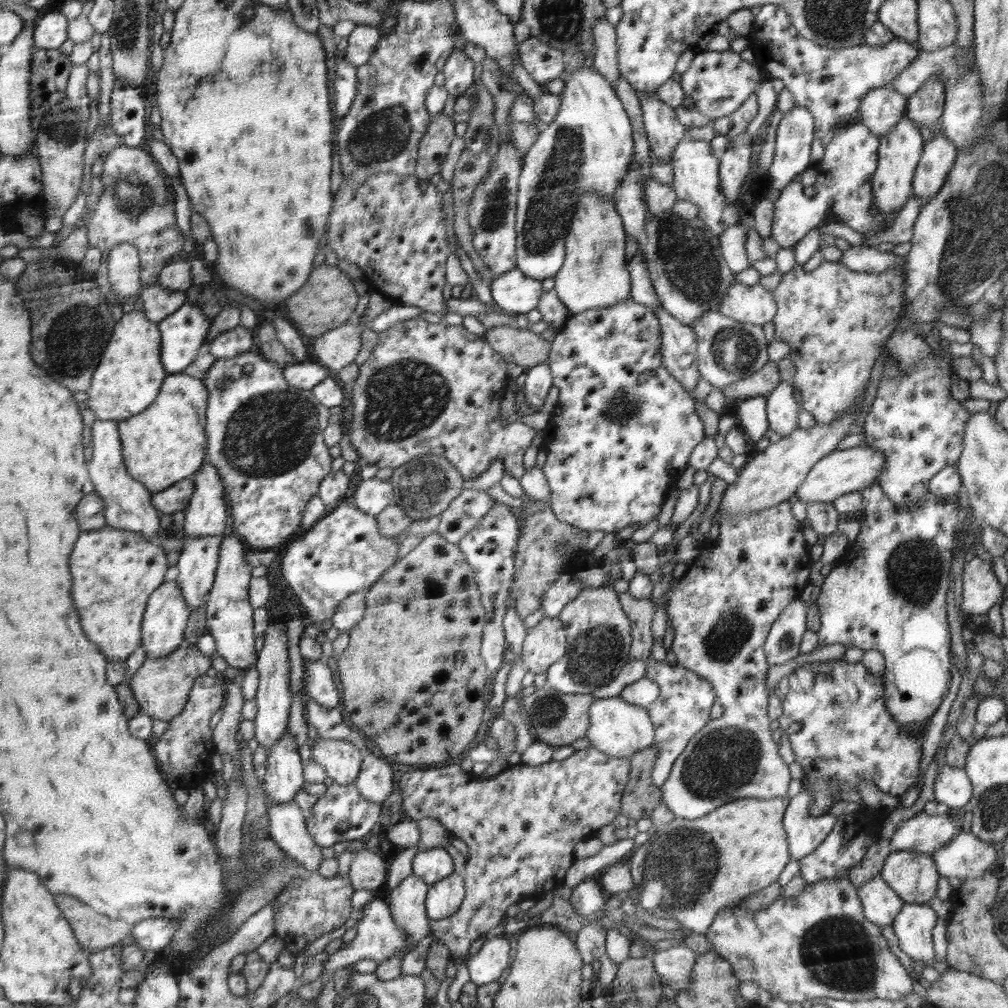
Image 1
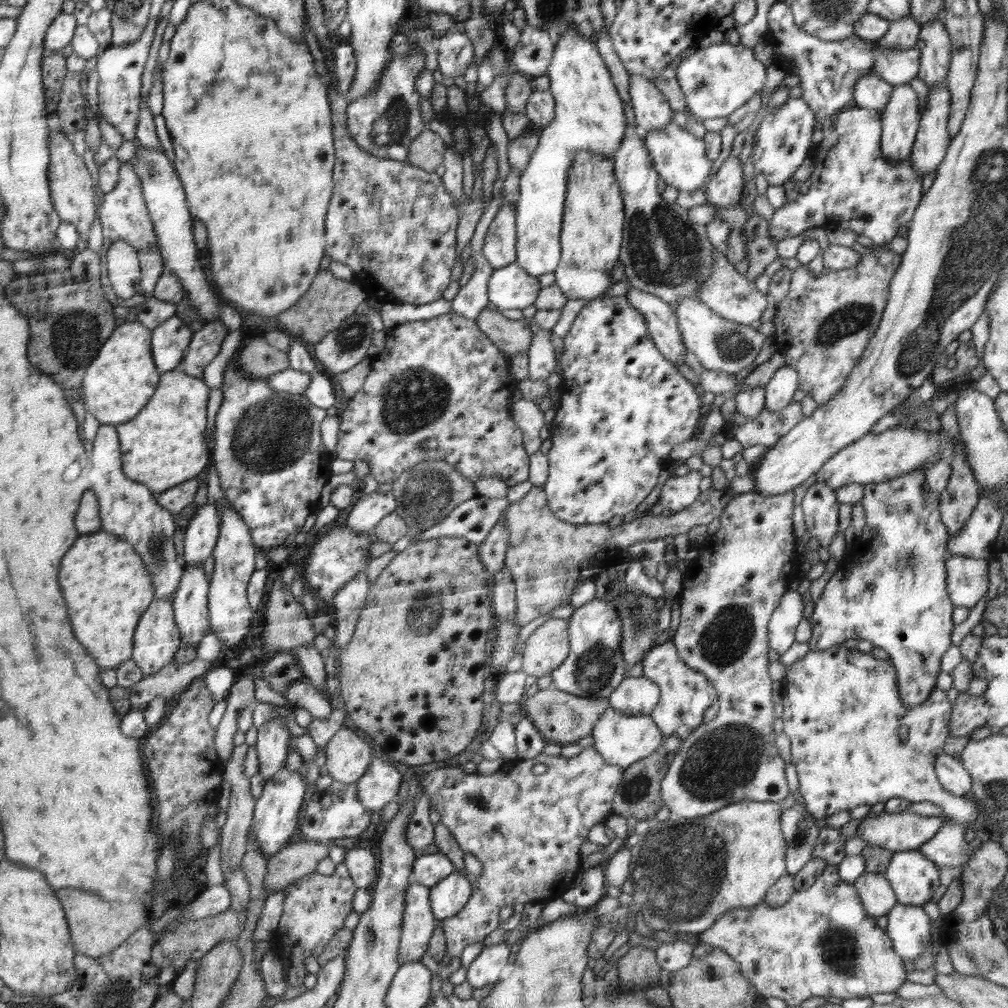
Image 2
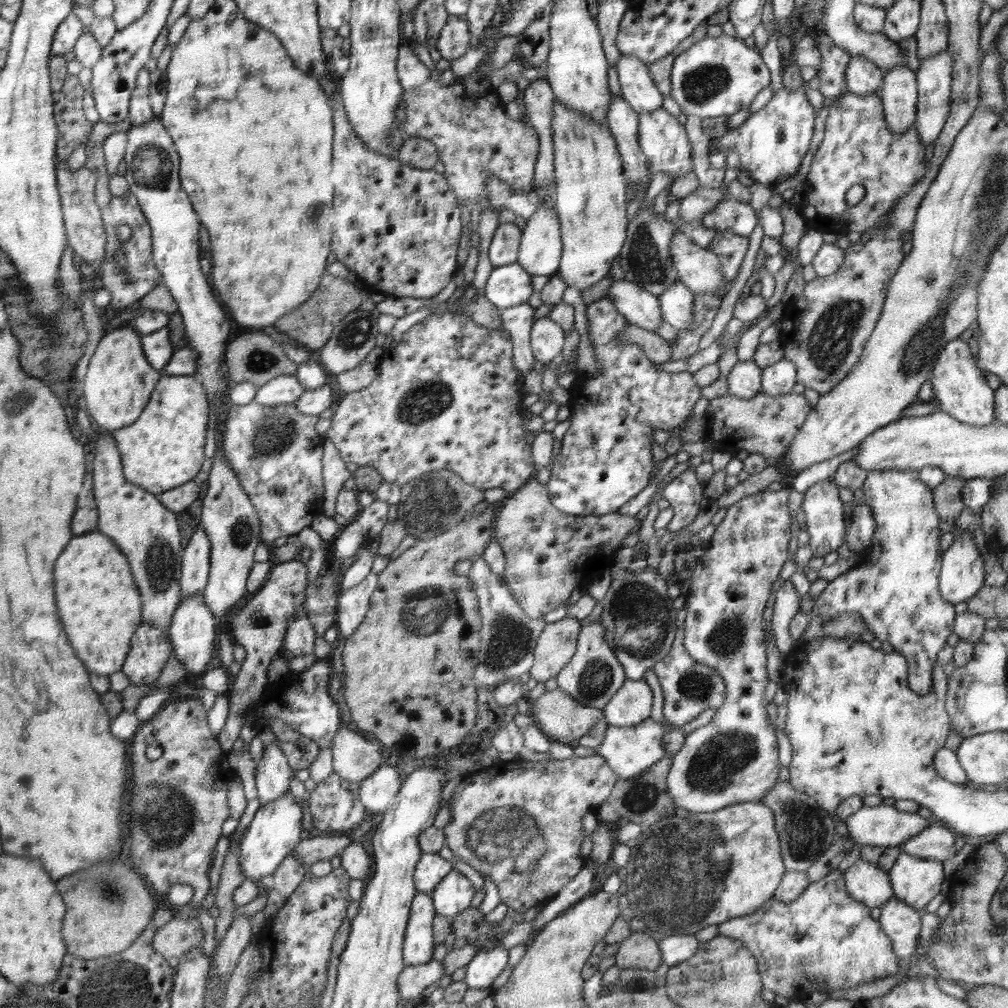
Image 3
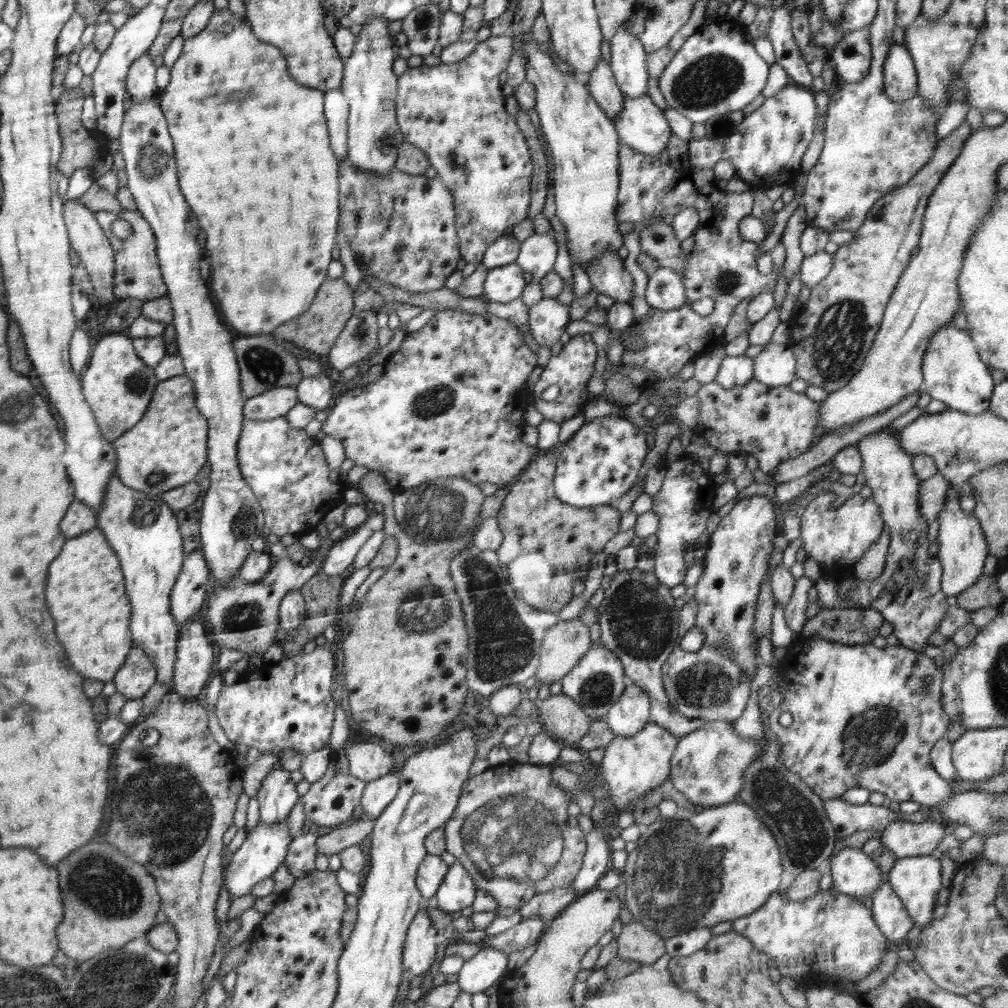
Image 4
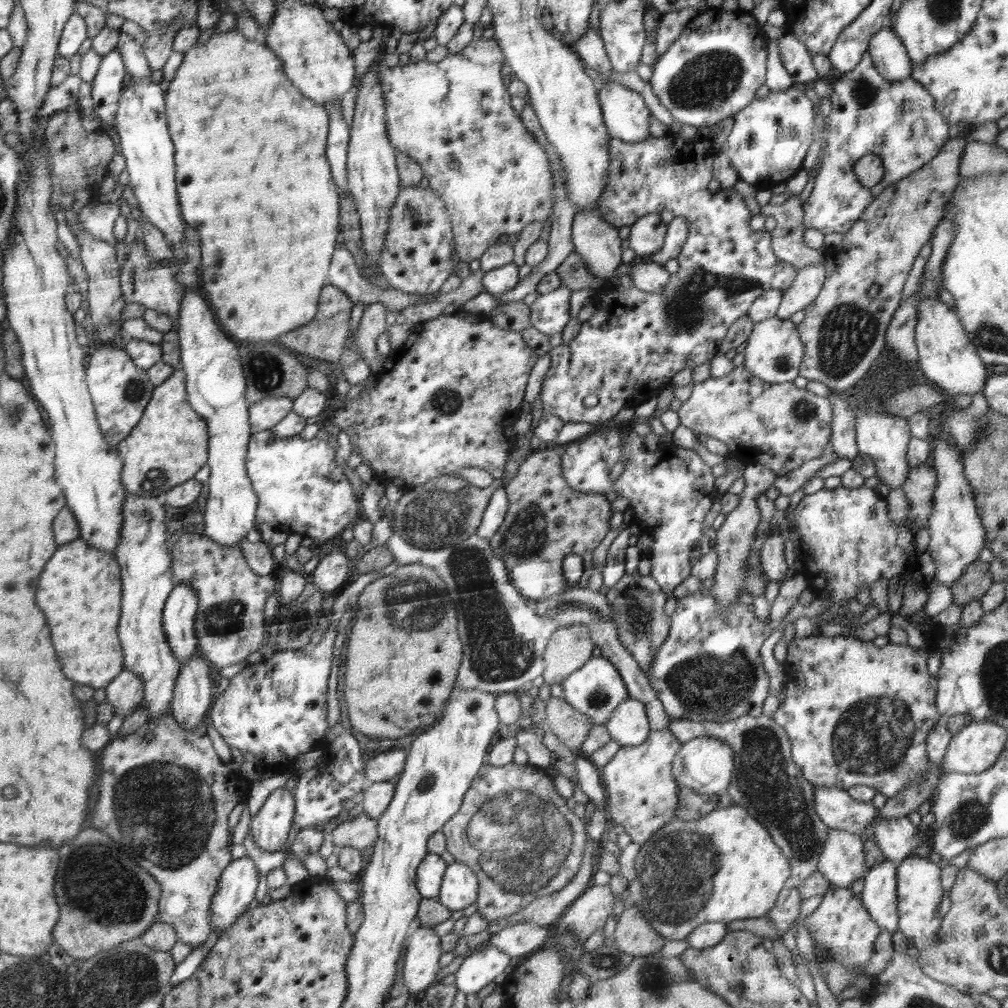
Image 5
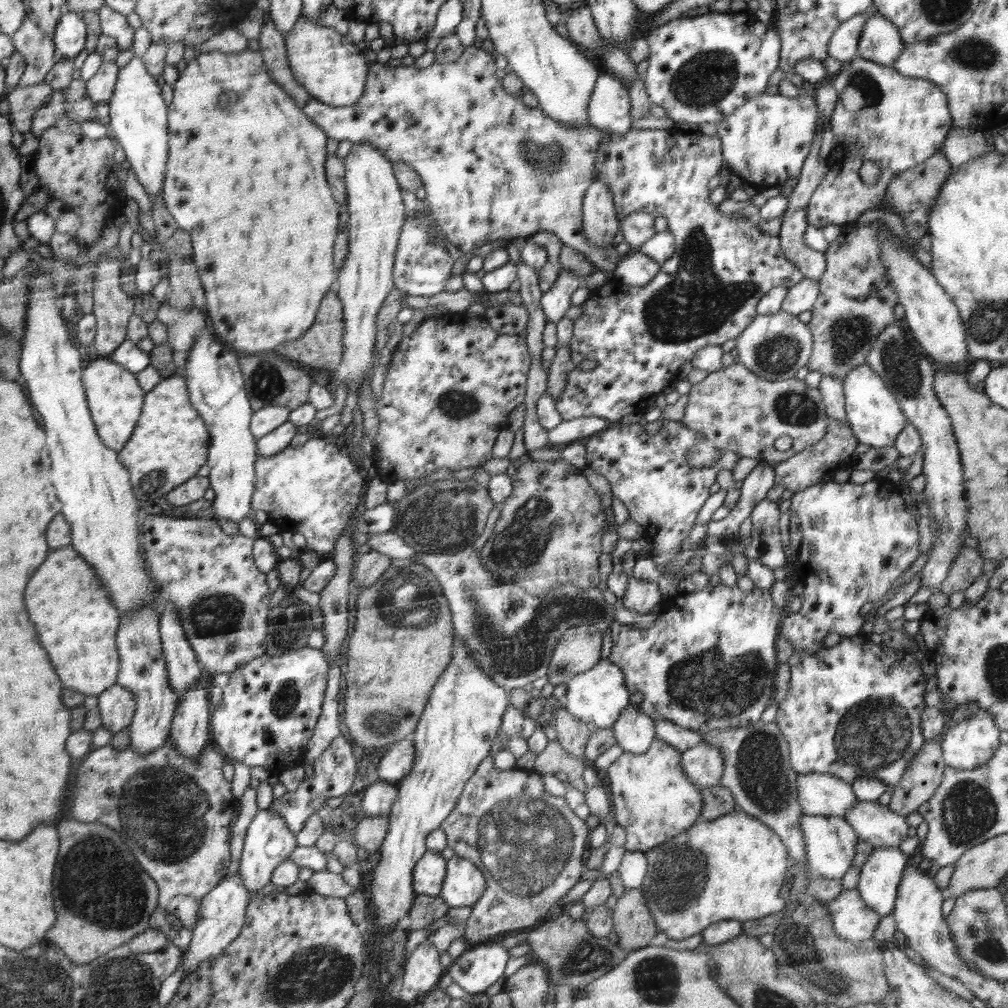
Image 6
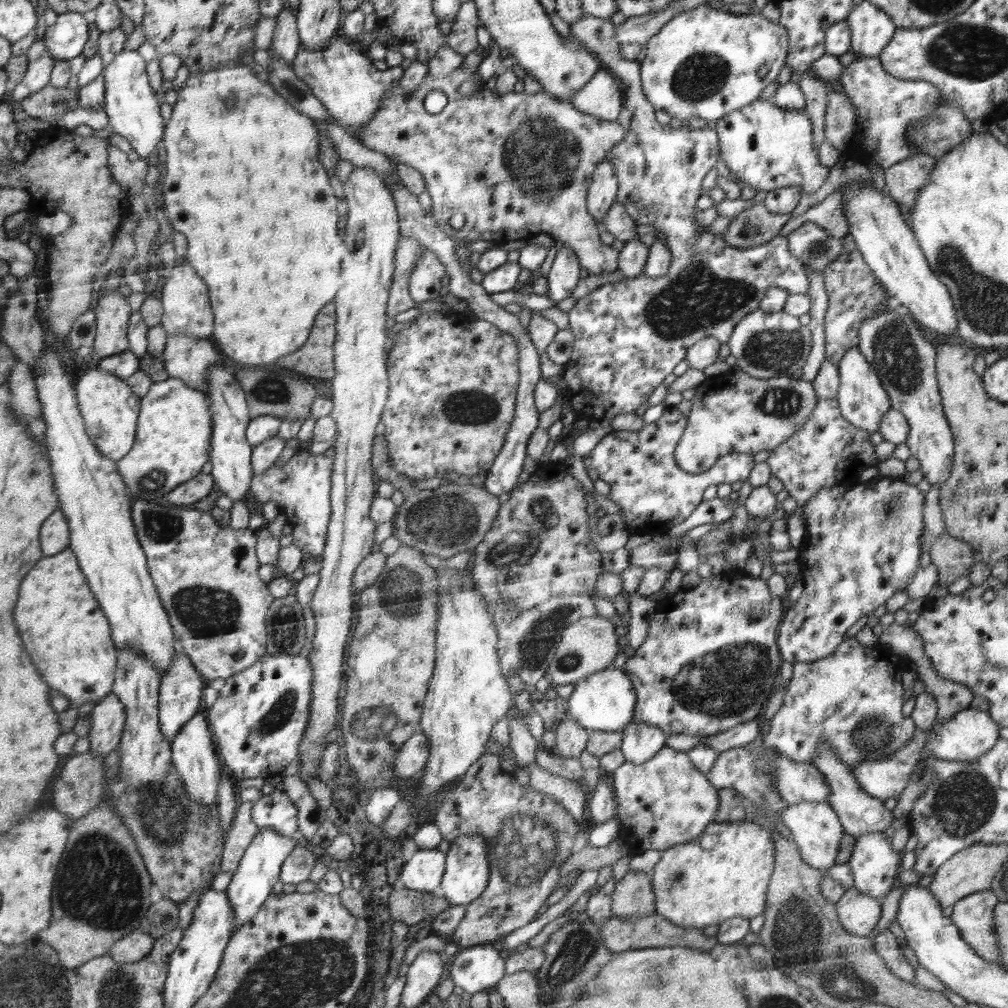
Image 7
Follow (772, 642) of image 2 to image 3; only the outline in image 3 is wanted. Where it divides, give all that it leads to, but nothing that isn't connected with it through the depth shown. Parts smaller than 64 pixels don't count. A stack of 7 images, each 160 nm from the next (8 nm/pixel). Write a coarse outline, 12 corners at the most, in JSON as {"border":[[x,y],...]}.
{"border":[[786,580],[774,596],[772,631],[776,649],[790,652],[788,625],[801,597]]}

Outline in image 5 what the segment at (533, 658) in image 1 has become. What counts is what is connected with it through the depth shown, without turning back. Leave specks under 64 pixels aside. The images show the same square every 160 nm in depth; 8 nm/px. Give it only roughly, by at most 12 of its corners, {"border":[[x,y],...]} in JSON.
{"border":[[562,627],[546,649],[546,684],[593,658],[592,632]]}

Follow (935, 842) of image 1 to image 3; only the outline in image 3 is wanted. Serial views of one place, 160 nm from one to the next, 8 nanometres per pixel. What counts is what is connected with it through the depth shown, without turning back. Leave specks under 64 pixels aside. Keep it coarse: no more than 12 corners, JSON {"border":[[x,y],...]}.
{"border":[[881,803],[846,820],[861,845],[895,846],[930,822]]}

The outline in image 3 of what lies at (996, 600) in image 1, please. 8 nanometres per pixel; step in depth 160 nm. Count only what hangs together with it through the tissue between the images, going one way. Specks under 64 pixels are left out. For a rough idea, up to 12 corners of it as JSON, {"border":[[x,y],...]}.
{"border":[[972,532],[942,555],[939,592],[956,605],[980,591],[985,572]]}

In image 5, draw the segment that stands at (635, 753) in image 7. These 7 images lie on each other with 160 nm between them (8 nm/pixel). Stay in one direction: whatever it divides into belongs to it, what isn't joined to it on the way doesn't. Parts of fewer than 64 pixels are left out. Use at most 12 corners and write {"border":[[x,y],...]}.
{"border":[[632,697],[605,726],[621,746],[651,732],[644,703]]}

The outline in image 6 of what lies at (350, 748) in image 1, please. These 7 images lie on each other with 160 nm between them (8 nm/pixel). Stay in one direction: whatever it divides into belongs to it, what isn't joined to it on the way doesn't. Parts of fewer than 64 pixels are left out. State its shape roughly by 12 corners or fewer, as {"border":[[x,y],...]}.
{"border":[[413,735],[392,745],[379,759],[380,781],[394,783],[411,770]]}

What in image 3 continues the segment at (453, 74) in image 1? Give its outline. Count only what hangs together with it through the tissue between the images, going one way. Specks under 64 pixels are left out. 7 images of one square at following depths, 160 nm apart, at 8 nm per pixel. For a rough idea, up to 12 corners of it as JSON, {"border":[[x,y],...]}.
{"border":[[448,15],[435,44],[442,64],[470,48],[469,22]]}

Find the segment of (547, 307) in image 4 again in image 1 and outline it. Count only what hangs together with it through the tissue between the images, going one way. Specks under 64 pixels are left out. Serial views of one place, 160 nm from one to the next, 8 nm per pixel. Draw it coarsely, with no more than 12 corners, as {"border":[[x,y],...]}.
{"border":[[547,362],[528,368],[525,401],[540,412],[553,381]]}

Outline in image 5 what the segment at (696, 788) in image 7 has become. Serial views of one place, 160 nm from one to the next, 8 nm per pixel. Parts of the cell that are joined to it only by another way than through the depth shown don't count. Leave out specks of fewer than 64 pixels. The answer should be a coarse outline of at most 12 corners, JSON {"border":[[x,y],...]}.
{"border":[[651,730],[602,767],[611,825],[641,845],[676,818],[683,743]]}

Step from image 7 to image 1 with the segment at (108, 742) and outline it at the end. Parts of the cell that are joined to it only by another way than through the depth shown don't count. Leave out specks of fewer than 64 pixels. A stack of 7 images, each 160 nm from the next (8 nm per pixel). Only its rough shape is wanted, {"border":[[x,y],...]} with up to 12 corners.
{"border":[[176,581],[150,596],[141,624],[147,657],[185,641],[189,606]]}

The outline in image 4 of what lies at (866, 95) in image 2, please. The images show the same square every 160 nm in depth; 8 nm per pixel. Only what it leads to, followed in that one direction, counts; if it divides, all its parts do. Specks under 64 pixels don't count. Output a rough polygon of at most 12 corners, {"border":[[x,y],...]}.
{"border":[[870,24],[829,50],[837,77],[860,82],[872,62]]}

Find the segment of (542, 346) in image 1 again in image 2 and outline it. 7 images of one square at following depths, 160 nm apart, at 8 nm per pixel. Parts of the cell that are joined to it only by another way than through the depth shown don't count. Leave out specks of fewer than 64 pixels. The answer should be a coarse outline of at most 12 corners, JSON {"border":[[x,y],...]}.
{"border":[[485,308],[476,323],[501,350],[527,353],[533,332],[524,319],[510,320]]}

